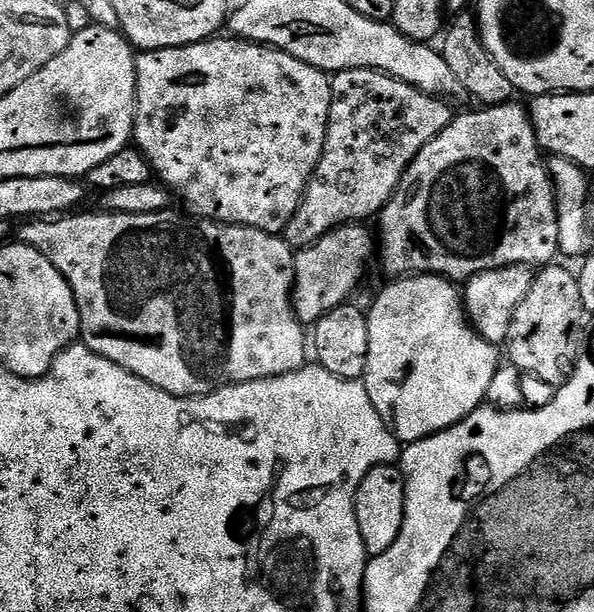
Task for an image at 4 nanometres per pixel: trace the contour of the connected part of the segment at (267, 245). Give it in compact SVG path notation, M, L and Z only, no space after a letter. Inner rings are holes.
M172 210L166 212L158 212L157 214L147 214L146 216L134 216L133 214L113 214L111 212L99 212L100 214L80 214L73 213L71 216L60 216L55 220L28 220L23 223L24 226L20 230L19 241L25 246L32 246L36 250L41 250L50 261L54 264L54 268L58 268L58 272L62 272L62 276L67 279L72 291L76 296L76 303L80 308L80 333L82 335L83 345L88 346L98 356L102 356L106 360L110 360L119 369L130 372L134 376L138 376L142 380L146 380L150 384L154 384L154 388L158 388L162 392L170 392L176 398L197 398L203 394L209 394L212 390L221 390L224 386L232 386L236 382L249 382L250 380L258 380L259 378L273 378L274 376L282 376L300 369L305 365L307 356L310 354L310 346L306 341L306 330L300 321L296 319L296 314L292 311L292 282L296 278L296 256L293 247L284 241L283 237L278 234L267 234L261 230L255 230L249 226L227 226L225 222L214 222L211 218L201 218L196 216L187 216L176 214Z

